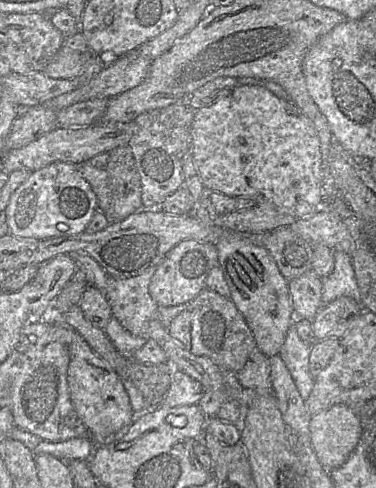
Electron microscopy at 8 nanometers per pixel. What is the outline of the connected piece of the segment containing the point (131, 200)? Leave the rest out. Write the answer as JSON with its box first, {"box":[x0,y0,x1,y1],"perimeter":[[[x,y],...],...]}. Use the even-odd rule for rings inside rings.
{"box":[107,145,143,221],"perimeter":[[[129,145],[110,150],[107,170],[111,178],[112,221],[122,221],[143,209],[142,183]]]}

